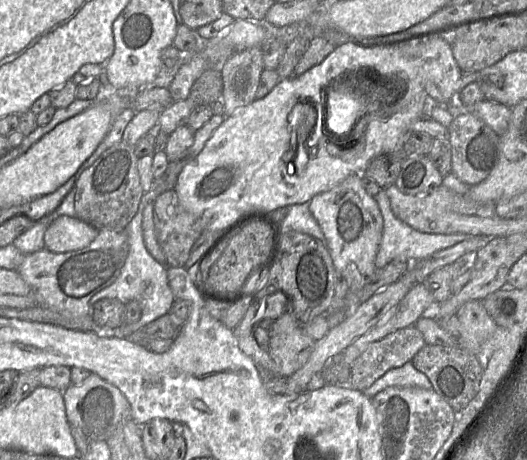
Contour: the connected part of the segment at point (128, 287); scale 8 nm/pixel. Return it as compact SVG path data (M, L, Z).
M145 193L141 198L138 211L125 231L128 235L129 240L129 254L126 262L121 270L120 275L115 282L95 294L90 299L90 305L93 307L94 304L103 299L119 299L124 304L131 301L136 301L141 306L141 317L138 322L134 324L123 324L119 328L119 335L124 338L129 337L136 331L145 328L148 324L156 321L160 317L169 314L176 297L174 296L168 282L168 269L169 266L161 265L148 251L144 238L143 238L143 212L146 206Z

